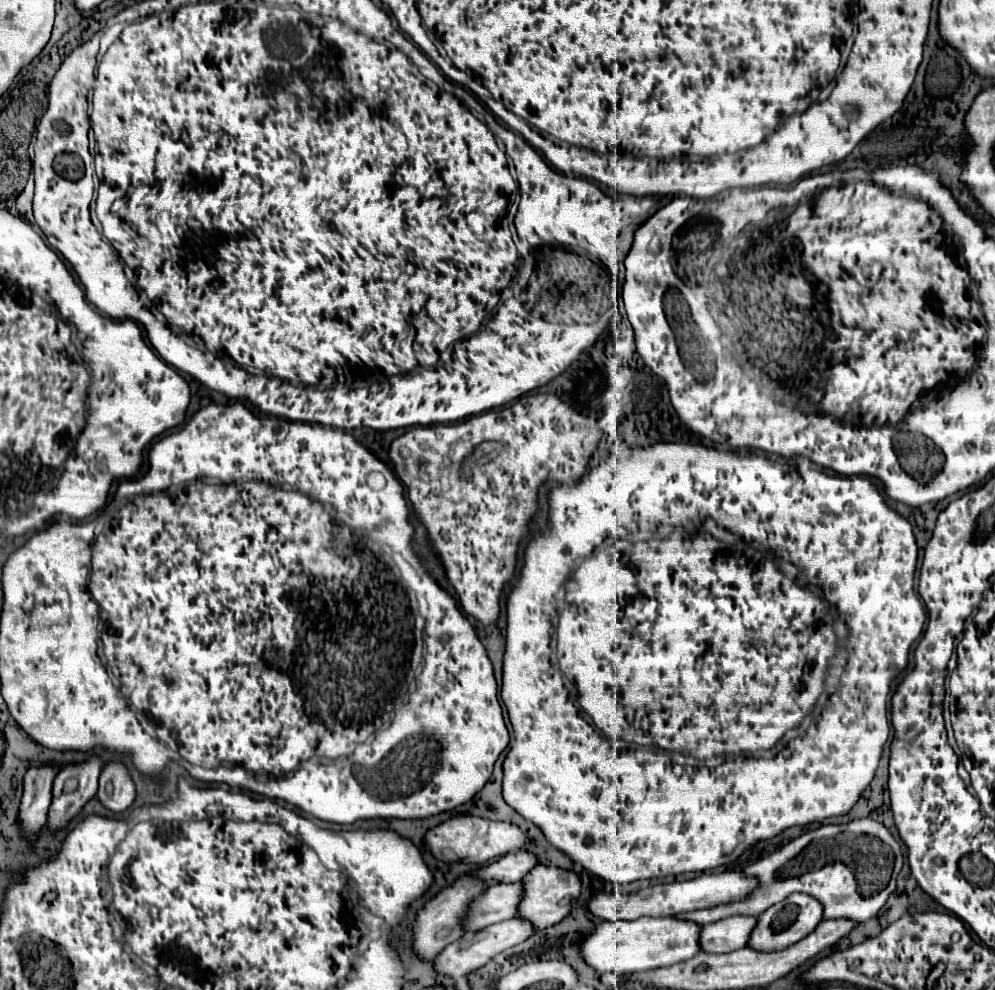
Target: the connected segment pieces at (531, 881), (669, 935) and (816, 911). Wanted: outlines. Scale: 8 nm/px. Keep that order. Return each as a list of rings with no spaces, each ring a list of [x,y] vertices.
[[[550,866],[532,868],[522,878],[522,886],[524,886],[524,898],[520,900],[520,912],[516,914],[516,918],[524,918],[524,920],[532,922],[534,932],[540,932],[548,926],[554,926],[564,916],[568,916],[572,906],[580,898],[580,892],[582,892],[582,882],[574,872],[566,872],[566,870],[550,868]]]
[[[638,918],[634,922],[600,922],[580,944],[582,960],[596,972],[632,974],[684,962],[700,952],[700,926],[678,918]]]
[[[792,894],[784,902],[770,906],[758,918],[758,926],[752,930],[748,946],[756,948],[760,952],[776,952],[776,950],[788,948],[788,946],[800,942],[802,938],[806,938],[818,926],[820,920],[822,920],[822,904],[818,900],[814,900],[812,896],[806,896],[806,894]]]

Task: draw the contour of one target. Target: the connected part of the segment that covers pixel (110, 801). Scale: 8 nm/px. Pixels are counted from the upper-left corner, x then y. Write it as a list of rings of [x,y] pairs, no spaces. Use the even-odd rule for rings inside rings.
[[[114,762],[108,764],[100,774],[100,788],[98,788],[100,804],[114,814],[122,814],[132,806],[134,796],[136,790],[128,770],[122,764]]]

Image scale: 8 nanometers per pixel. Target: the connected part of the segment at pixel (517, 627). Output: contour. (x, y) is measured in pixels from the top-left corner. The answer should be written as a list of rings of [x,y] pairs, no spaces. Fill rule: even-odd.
[[[618,429],[618,439],[617,439],[617,440],[606,440],[606,439],[604,439],[604,440],[602,440],[602,441],[601,441],[601,442],[600,442],[600,444],[601,444],[601,443],[602,443],[602,442],[604,442],[604,441],[606,441],[606,442],[607,442],[607,443],[608,443],[608,444],[609,444],[609,446],[610,446],[610,447],[609,447],[609,452],[608,452],[608,453],[606,453],[606,454],[603,454],[603,455],[602,455],[602,456],[601,456],[601,457],[599,457],[599,458],[597,458],[597,463],[596,463],[596,465],[595,465],[595,466],[593,466],[593,468],[590,468],[590,470],[589,470],[589,461],[588,461],[588,465],[587,465],[587,471],[586,471],[586,473],[585,473],[585,474],[584,474],[584,476],[582,476],[582,478],[580,478],[580,479],[579,479],[579,480],[578,480],[578,481],[572,481],[572,482],[562,482],[562,484],[560,484],[560,482],[556,482],[556,480],[546,480],[546,481],[545,481],[545,483],[544,483],[544,484],[547,484],[547,485],[548,485],[548,488],[549,488],[549,492],[548,492],[548,500],[547,500],[547,503],[546,503],[546,506],[547,506],[547,519],[546,519],[546,530],[540,530],[540,532],[538,532],[538,534],[536,534],[536,536],[534,536],[534,538],[532,538],[532,542],[530,542],[530,544],[528,544],[528,546],[526,546],[526,550],[524,550],[524,566],[522,566],[522,572],[524,572],[524,574],[520,574],[520,582],[516,582],[516,584],[514,584],[514,586],[512,586],[512,590],[510,590],[510,592],[508,592],[508,596],[506,596],[506,650],[504,650],[504,666],[502,666],[502,690],[500,690],[500,696],[502,696],[502,700],[504,700],[504,704],[506,704],[506,708],[508,708],[508,718],[510,718],[510,724],[512,724],[512,732],[514,732],[514,738],[512,738],[512,744],[510,744],[510,750],[508,750],[508,754],[506,754],[506,760],[504,760],[504,764],[502,764],[502,768],[504,768],[504,782],[502,782],[502,796],[504,796],[504,800],[506,800],[506,804],[508,804],[508,806],[512,806],[512,808],[514,808],[514,810],[516,810],[516,812],[518,812],[518,814],[520,814],[520,816],[522,816],[522,818],[524,818],[524,820],[528,820],[528,822],[532,822],[532,824],[534,824],[534,826],[536,826],[536,828],[540,828],[540,832],[542,832],[542,834],[544,834],[544,838],[546,838],[546,840],[548,840],[548,844],[550,844],[550,846],[552,846],[552,848],[556,848],[556,850],[560,850],[560,852],[562,852],[562,854],[566,854],[566,856],[568,856],[568,858],[570,858],[570,860],[572,860],[572,862],[574,862],[574,864],[580,864],[580,866],[582,866],[582,868],[584,868],[584,870],[586,870],[586,872],[588,872],[588,874],[592,874],[592,876],[598,876],[598,878],[602,878],[602,880],[608,880],[608,882],[612,882],[612,884],[616,884],[616,886],[624,886],[624,884],[630,884],[630,882],[636,882],[636,880],[650,880],[650,878],[666,878],[666,876],[678,876],[678,874],[686,874],[686,872],[706,872],[706,870],[712,870],[712,868],[718,868],[718,866],[726,866],[726,864],[732,864],[732,862],[736,862],[736,860],[738,860],[738,858],[740,858],[740,856],[742,856],[742,854],[744,854],[744,852],[746,852],[746,850],[744,850],[744,846],[748,846],[748,842],[756,842],[756,838],[768,838],[768,840],[770,840],[770,838],[774,838],[774,836],[778,836],[778,834],[780,834],[780,832],[784,832],[784,830],[786,830],[786,828],[792,828],[792,826],[808,826],[808,824],[820,824],[820,822],[824,822],[824,820],[826,820],[826,818],[832,818],[832,816],[844,816],[844,814],[848,814],[848,812],[850,812],[850,810],[852,810],[852,808],[854,808],[854,804],[856,804],[856,802],[858,802],[858,800],[860,800],[860,796],[862,796],[862,792],[864,792],[864,790],[866,790],[866,788],[868,788],[868,786],[870,786],[870,782],[872,782],[872,778],[874,778],[874,774],[876,774],[876,768],[878,768],[878,762],[880,762],[880,758],[881,758],[881,756],[882,756],[882,750],[883,750],[883,748],[884,748],[884,744],[886,744],[886,740],[888,740],[888,736],[890,736],[890,728],[891,728],[891,727],[890,727],[890,723],[889,723],[889,724],[888,724],[888,715],[887,715],[887,710],[888,710],[888,703],[889,703],[889,694],[890,694],[890,686],[892,686],[892,682],[894,682],[894,676],[898,676],[898,674],[900,674],[900,672],[902,672],[902,670],[906,670],[906,666],[908,666],[908,654],[910,654],[910,646],[912,646],[912,644],[914,644],[914,640],[916,640],[916,638],[918,638],[918,636],[920,636],[920,634],[922,634],[922,633],[923,633],[923,630],[924,630],[924,626],[925,626],[925,622],[926,622],[926,611],[925,611],[925,608],[924,608],[924,606],[922,606],[922,602],[921,602],[921,601],[920,601],[920,599],[919,599],[919,597],[918,597],[918,595],[917,595],[917,593],[916,593],[916,592],[915,592],[915,589],[914,589],[914,573],[915,573],[915,572],[916,572],[916,562],[918,562],[918,544],[916,544],[916,536],[914,536],[914,530],[912,530],[912,524],[910,524],[910,522],[908,522],[908,520],[906,520],[906,518],[902,518],[902,516],[900,516],[900,514],[898,514],[898,512],[894,512],[894,510],[892,510],[892,508],[890,508],[890,506],[888,506],[888,504],[886,504],[886,502],[884,502],[884,496],[882,496],[882,494],[880,494],[880,490],[878,490],[878,486],[876,486],[876,482],[874,482],[874,480],[872,480],[872,478],[868,478],[868,476],[854,476],[854,478],[842,478],[842,476],[832,476],[832,474],[828,474],[828,472],[822,472],[822,470],[816,470],[816,468],[808,468],[808,470],[800,470],[800,468],[794,468],[794,466],[790,466],[790,464],[786,464],[786,462],[778,462],[778,460],[774,460],[774,459],[772,459],[772,458],[771,458],[771,457],[769,457],[769,458],[768,458],[768,455],[767,455],[767,454],[764,454],[764,452],[762,452],[762,450],[750,450],[750,449],[737,449],[737,450],[733,450],[733,449],[724,449],[724,448],[713,448],[713,447],[706,447],[706,446],[702,446],[702,444],[680,444],[680,442],[658,442],[658,444],[652,444],[652,446],[644,446],[644,448],[626,448],[626,446],[622,446],[622,444],[619,444],[619,429]],[[676,526],[682,526],[682,528],[684,528],[684,530],[690,530],[690,532],[670,532],[670,534],[658,534],[658,532],[657,532],[657,531],[659,531],[659,530],[666,530],[666,529],[668,529],[668,527],[673,527],[673,528],[676,528]],[[782,561],[784,561],[784,562],[789,562],[789,561],[790,561],[790,562],[794,562],[794,564],[796,564],[796,566],[798,566],[798,568],[800,568],[800,578],[802,578],[802,580],[804,580],[804,582],[806,582],[806,584],[812,584],[812,586],[822,586],[822,594],[824,594],[824,598],[826,598],[826,600],[828,600],[828,602],[830,602],[830,604],[836,604],[836,606],[838,606],[838,608],[840,608],[840,614],[842,614],[842,618],[844,618],[844,622],[846,622],[846,624],[848,624],[848,626],[850,626],[850,648],[852,648],[852,656],[850,656],[850,662],[848,662],[848,666],[846,666],[846,670],[844,670],[844,674],[842,674],[842,680],[840,680],[840,692],[838,692],[838,694],[834,694],[834,695],[831,695],[831,696],[830,696],[830,697],[829,697],[829,698],[828,698],[828,704],[825,704],[825,705],[824,705],[824,706],[823,706],[823,707],[822,707],[822,708],[821,708],[821,712],[820,712],[820,715],[818,715],[818,716],[816,716],[816,718],[813,718],[813,722],[812,722],[812,724],[811,724],[811,726],[810,726],[810,727],[809,727],[809,728],[808,728],[808,730],[807,730],[807,731],[806,731],[806,733],[805,733],[805,735],[804,735],[804,736],[802,736],[802,737],[801,737],[801,738],[796,738],[796,740],[790,740],[790,741],[789,741],[789,742],[788,742],[788,743],[787,743],[787,744],[786,744],[786,745],[785,745],[785,747],[784,747],[784,748],[783,748],[783,749],[782,749],[782,752],[780,752],[780,754],[778,754],[778,756],[776,756],[776,758],[774,758],[774,760],[772,760],[772,762],[764,762],[764,761],[763,761],[763,762],[754,762],[754,761],[755,761],[755,760],[756,760],[756,758],[755,758],[755,757],[752,757],[752,756],[751,756],[751,755],[747,755],[747,756],[744,756],[744,757],[743,757],[743,756],[741,756],[741,757],[738,757],[738,758],[737,758],[737,759],[735,759],[735,760],[733,760],[733,759],[732,759],[732,760],[727,760],[727,761],[726,761],[726,762],[725,762],[725,763],[724,763],[724,764],[722,764],[722,766],[718,766],[718,768],[714,768],[714,772],[712,772],[712,770],[708,770],[708,768],[692,768],[692,766],[678,766],[678,764],[672,764],[672,757],[671,757],[671,755],[670,755],[670,754],[669,754],[669,753],[667,753],[667,752],[660,752],[660,750],[672,750],[672,752],[678,752],[678,754],[686,754],[686,756],[692,756],[692,758],[696,758],[696,760],[708,760],[708,758],[714,758],[714,756],[720,756],[720,758],[724,758],[724,756],[728,756],[728,754],[742,754],[742,752],[756,752],[756,750],[772,750],[772,746],[776,746],[776,744],[778,744],[778,742],[780,742],[780,740],[782,740],[782,738],[784,738],[784,734],[786,734],[786,732],[788,732],[788,730],[792,730],[792,728],[796,728],[796,726],[800,726],[800,724],[802,724],[802,722],[804,722],[804,718],[810,718],[810,716],[812,716],[812,712],[814,712],[814,708],[816,708],[816,704],[818,704],[818,698],[820,698],[820,694],[822,694],[822,692],[824,692],[824,680],[826,680],[826,672],[828,672],[828,670],[830,670],[830,668],[832,668],[832,660],[834,660],[834,656],[836,656],[836,652],[838,652],[838,638],[836,638],[836,634],[834,634],[834,630],[833,630],[833,628],[832,628],[832,624],[834,624],[834,621],[835,621],[835,619],[834,619],[834,617],[833,617],[833,614],[832,614],[832,613],[830,613],[830,611],[831,611],[831,607],[830,607],[830,606],[829,606],[829,607],[828,607],[828,604],[827,604],[827,603],[826,603],[826,602],[825,602],[825,601],[824,601],[824,599],[822,599],[822,597],[821,597],[821,596],[820,596],[820,595],[818,595],[818,594],[814,594],[814,592],[810,592],[810,590],[806,590],[806,588],[804,588],[804,584],[802,584],[802,586],[800,586],[800,584],[796,584],[796,582],[792,582],[792,578],[788,578],[788,576],[786,576],[786,574],[784,574],[784,572],[782,572],[782,570],[780,570],[780,564],[778,564],[778,563],[781,563],[781,562],[782,562]],[[558,584],[566,584],[566,596],[564,596],[564,602],[566,602],[566,604],[564,604],[564,610],[562,610],[562,612],[560,612],[560,620],[558,620],[558,624],[556,624],[556,634],[558,634],[558,642],[556,642],[556,658],[558,658],[558,666],[560,666],[560,670],[562,670],[562,674],[564,674],[564,678],[566,678],[566,680],[570,680],[570,682],[572,682],[572,684],[574,684],[574,688],[576,688],[576,700],[578,700],[578,704],[580,704],[580,708],[582,708],[582,710],[584,710],[584,712],[586,712],[586,714],[588,714],[588,716],[590,716],[590,718],[592,718],[592,722],[594,722],[594,724],[596,724],[596,728],[598,728],[598,730],[602,730],[602,732],[604,732],[604,736],[608,736],[608,738],[620,738],[620,740],[622,740],[622,742],[640,742],[640,746],[656,746],[656,749],[653,749],[653,748],[628,748],[628,750],[624,750],[624,752],[620,752],[620,750],[616,750],[616,748],[614,748],[614,746],[612,746],[612,742],[610,742],[610,740],[608,740],[608,738],[604,738],[604,736],[602,736],[602,734],[600,734],[600,732],[598,732],[598,730],[596,730],[596,728],[594,728],[594,726],[590,726],[590,724],[586,724],[586,722],[584,722],[584,720],[582,720],[582,718],[580,718],[580,714],[578,714],[578,710],[576,710],[576,708],[574,708],[574,704],[572,704],[572,700],[570,700],[570,696],[568,696],[568,692],[566,692],[566,690],[564,690],[564,686],[562,686],[562,674],[560,674],[560,670],[554,670],[554,668],[552,668],[552,664],[550,664],[550,654],[552,654],[552,650],[550,650],[550,634],[552,634],[552,633],[554,633],[554,627],[553,627],[553,622],[552,622],[552,620],[553,620],[553,616],[555,616],[555,615],[557,615],[557,614],[558,614],[558,611],[557,611],[557,609],[556,609],[556,608],[554,608],[554,594],[556,594],[556,590],[558,590]],[[752,810],[760,810],[760,818],[748,818],[748,814],[752,814]]]

